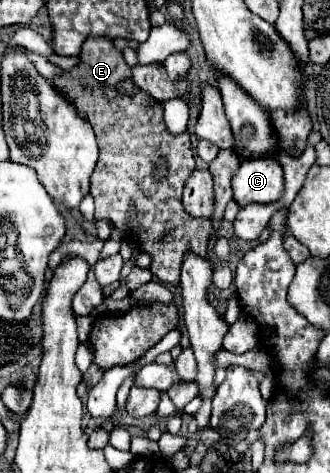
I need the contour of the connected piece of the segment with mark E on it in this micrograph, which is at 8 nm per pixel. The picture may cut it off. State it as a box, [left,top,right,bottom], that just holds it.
[52,37,210,285]

